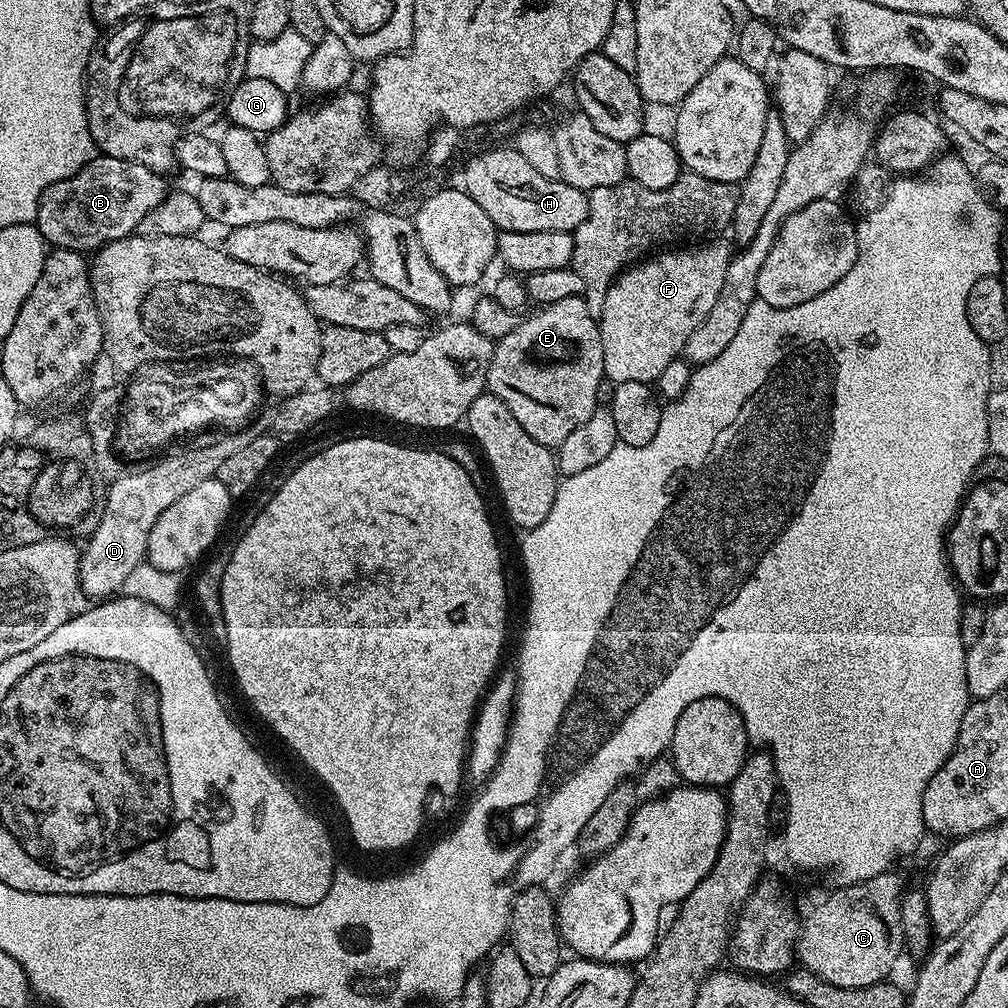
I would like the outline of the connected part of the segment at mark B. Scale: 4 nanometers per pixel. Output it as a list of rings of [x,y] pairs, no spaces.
[[[98,154],[78,174],[70,178],[62,178],[51,184],[40,195],[38,214],[35,218],[36,229],[44,235],[45,241],[52,248],[65,248],[81,254],[92,254],[102,249],[110,242],[121,240],[133,235],[139,229],[142,218],[154,210],[168,195],[170,185],[161,173],[150,170],[138,162],[126,162],[122,158]]]

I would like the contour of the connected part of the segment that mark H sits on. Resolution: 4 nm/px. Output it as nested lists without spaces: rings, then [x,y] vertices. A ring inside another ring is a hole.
[[[514,146],[508,148],[488,148],[477,156],[472,156],[464,164],[464,181],[462,181],[464,193],[482,210],[486,210],[486,218],[494,222],[500,232],[529,232],[530,230],[562,230],[563,232],[575,232],[578,226],[588,216],[588,193],[580,188],[570,186],[564,180],[554,178],[542,178],[522,154]]]

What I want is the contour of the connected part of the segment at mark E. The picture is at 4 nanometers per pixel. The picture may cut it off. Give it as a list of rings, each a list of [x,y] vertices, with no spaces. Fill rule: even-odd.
[[[583,296],[562,298],[562,302],[545,304],[535,311],[533,316],[525,315],[519,326],[506,334],[506,338],[495,341],[486,388],[506,402],[506,410],[518,418],[522,430],[526,430],[534,442],[542,442],[547,448],[556,450],[598,407],[598,382],[606,379],[602,362],[602,334],[597,317],[590,314]]]

